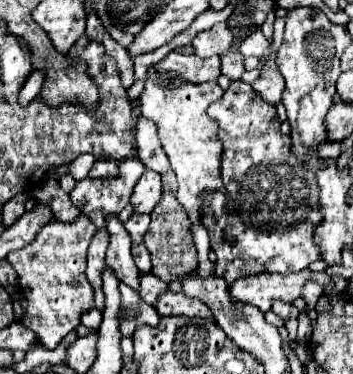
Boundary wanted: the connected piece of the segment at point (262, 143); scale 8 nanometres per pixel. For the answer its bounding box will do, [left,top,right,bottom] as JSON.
[201,82,321,286]

